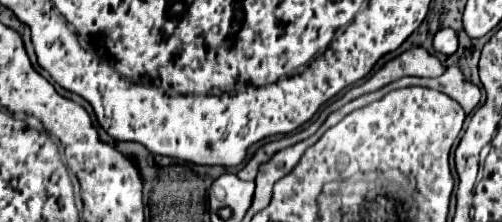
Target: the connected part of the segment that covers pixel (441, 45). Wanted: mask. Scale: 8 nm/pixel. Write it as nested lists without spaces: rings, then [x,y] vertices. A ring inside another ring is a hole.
[[[443,28],[435,34],[433,38],[433,46],[437,52],[441,54],[455,54],[457,48],[459,48],[459,38],[457,38],[457,32],[451,30],[451,28]]]

